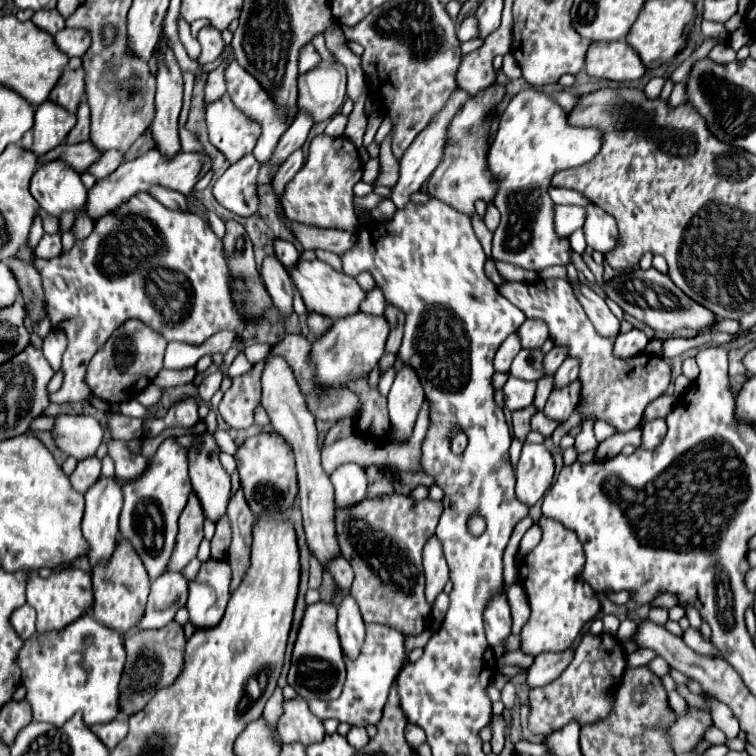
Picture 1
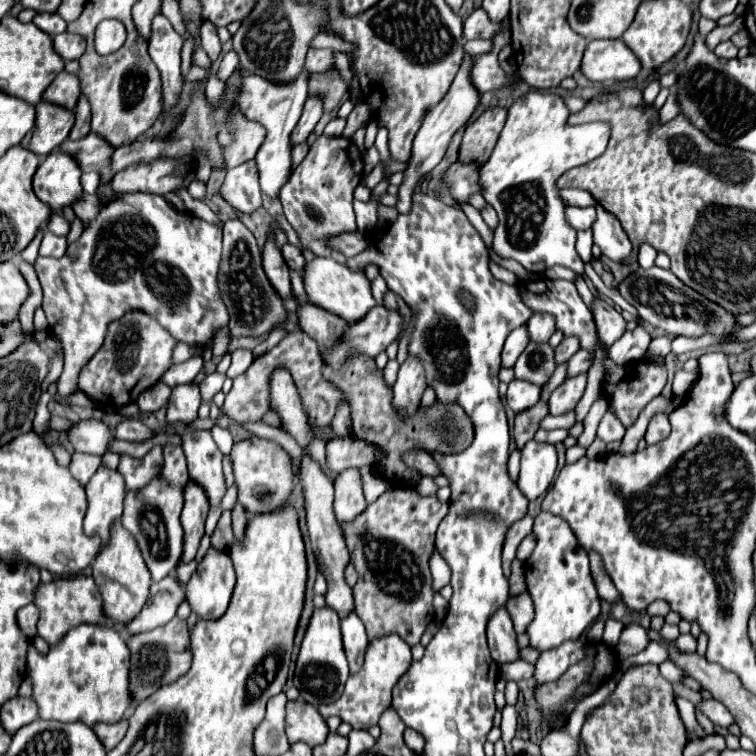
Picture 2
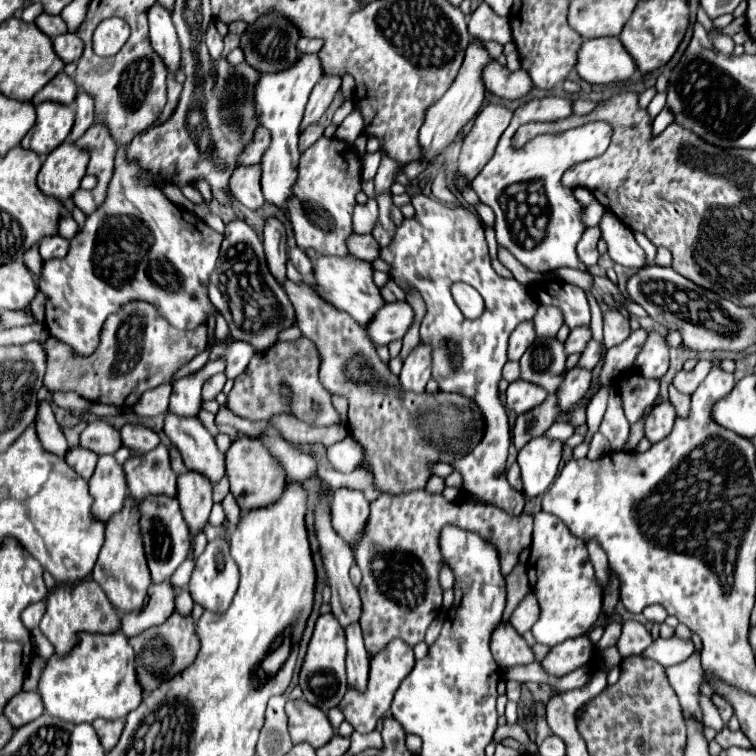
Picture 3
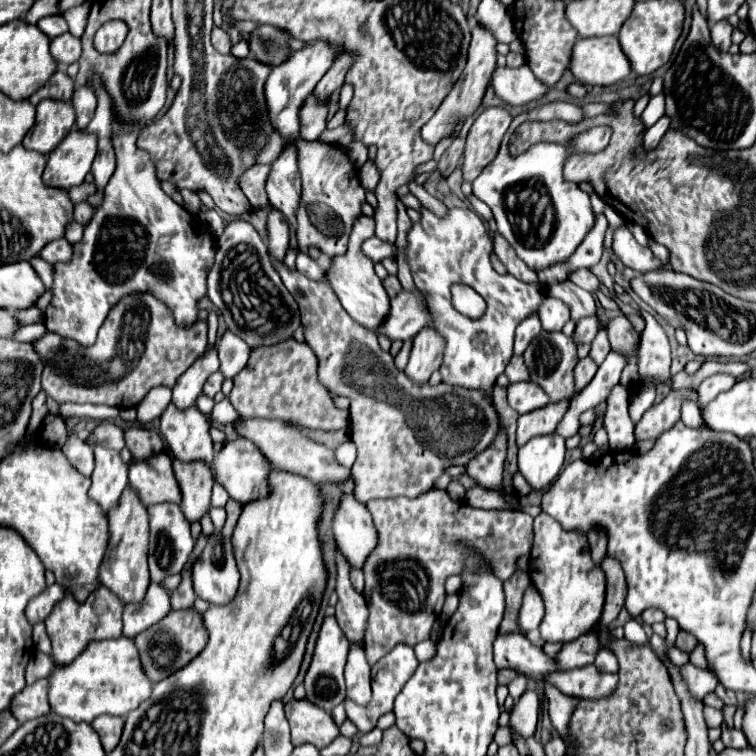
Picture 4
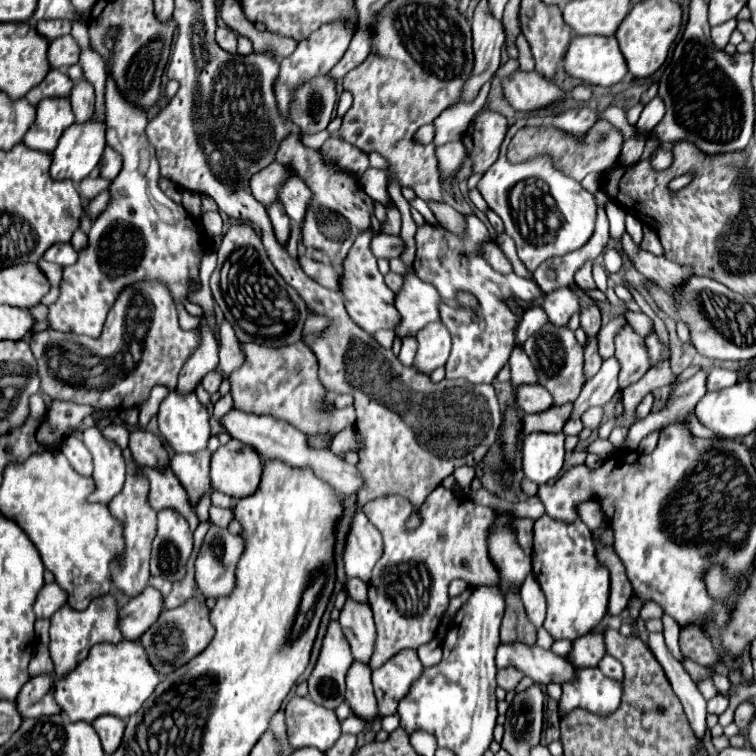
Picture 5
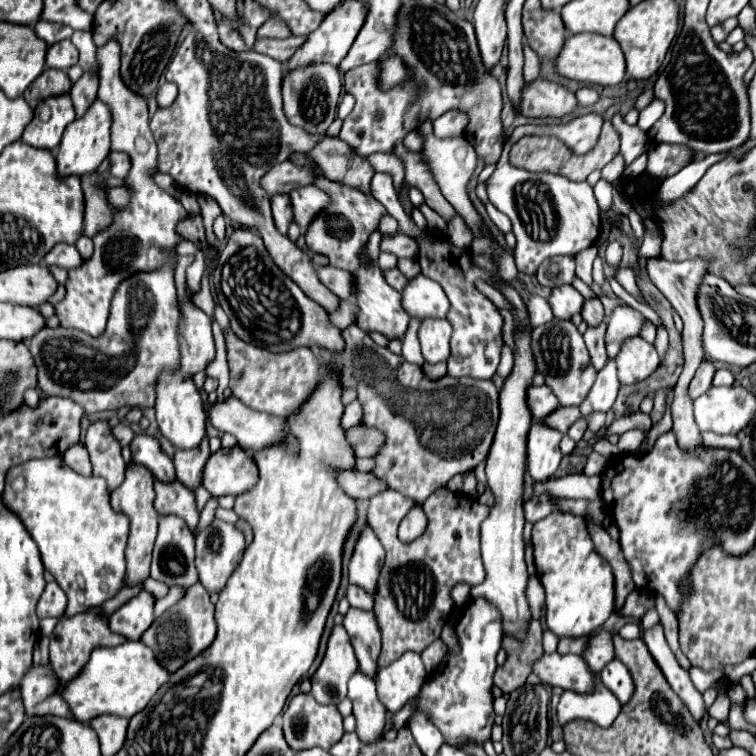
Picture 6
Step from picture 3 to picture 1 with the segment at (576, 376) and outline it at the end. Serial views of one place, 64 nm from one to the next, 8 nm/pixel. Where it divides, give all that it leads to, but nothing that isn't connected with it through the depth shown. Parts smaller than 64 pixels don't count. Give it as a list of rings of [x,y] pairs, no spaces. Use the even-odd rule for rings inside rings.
[[[574,380],[572,384],[568,384],[568,388],[552,390],[544,414],[552,420],[566,420],[574,412],[578,400],[580,400],[580,380]]]

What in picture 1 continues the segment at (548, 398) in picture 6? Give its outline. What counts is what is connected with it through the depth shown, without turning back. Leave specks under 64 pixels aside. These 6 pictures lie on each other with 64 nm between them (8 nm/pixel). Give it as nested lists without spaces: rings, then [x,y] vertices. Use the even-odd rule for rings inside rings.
[[[508,378],[504,384],[504,400],[508,410],[522,410],[534,402],[536,382],[526,382],[518,378]]]

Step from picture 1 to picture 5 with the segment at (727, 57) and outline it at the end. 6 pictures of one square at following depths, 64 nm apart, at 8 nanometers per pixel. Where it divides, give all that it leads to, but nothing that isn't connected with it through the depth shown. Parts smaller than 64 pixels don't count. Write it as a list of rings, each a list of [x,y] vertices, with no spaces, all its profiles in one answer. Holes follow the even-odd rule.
[[[734,18],[728,20],[728,22],[724,22],[724,24],[720,24],[720,26],[714,26],[712,28],[712,42],[714,42],[714,46],[720,48],[720,50],[724,50],[724,46],[728,44],[730,34],[732,34],[734,28],[736,28],[736,20]]]

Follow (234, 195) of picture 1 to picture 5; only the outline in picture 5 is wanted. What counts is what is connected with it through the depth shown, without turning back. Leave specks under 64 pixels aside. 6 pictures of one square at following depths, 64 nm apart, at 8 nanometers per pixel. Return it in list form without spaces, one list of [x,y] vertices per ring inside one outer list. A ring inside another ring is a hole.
[[[278,162],[260,170],[250,180],[250,188],[252,188],[254,198],[258,202],[270,206],[276,200],[276,192],[280,190],[280,184],[284,184],[284,180],[288,180],[288,176],[290,176],[290,170]]]

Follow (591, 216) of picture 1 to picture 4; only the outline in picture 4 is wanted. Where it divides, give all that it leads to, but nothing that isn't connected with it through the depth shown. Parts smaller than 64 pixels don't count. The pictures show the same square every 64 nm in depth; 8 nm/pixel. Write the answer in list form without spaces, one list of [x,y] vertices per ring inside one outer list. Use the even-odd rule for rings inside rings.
[[[626,226],[618,228],[614,232],[614,254],[632,270],[644,274],[644,272],[652,272],[652,270],[660,270],[660,268],[668,268],[668,264],[660,262],[652,252],[650,248],[646,246],[640,246],[634,236],[630,234],[630,230]]]

